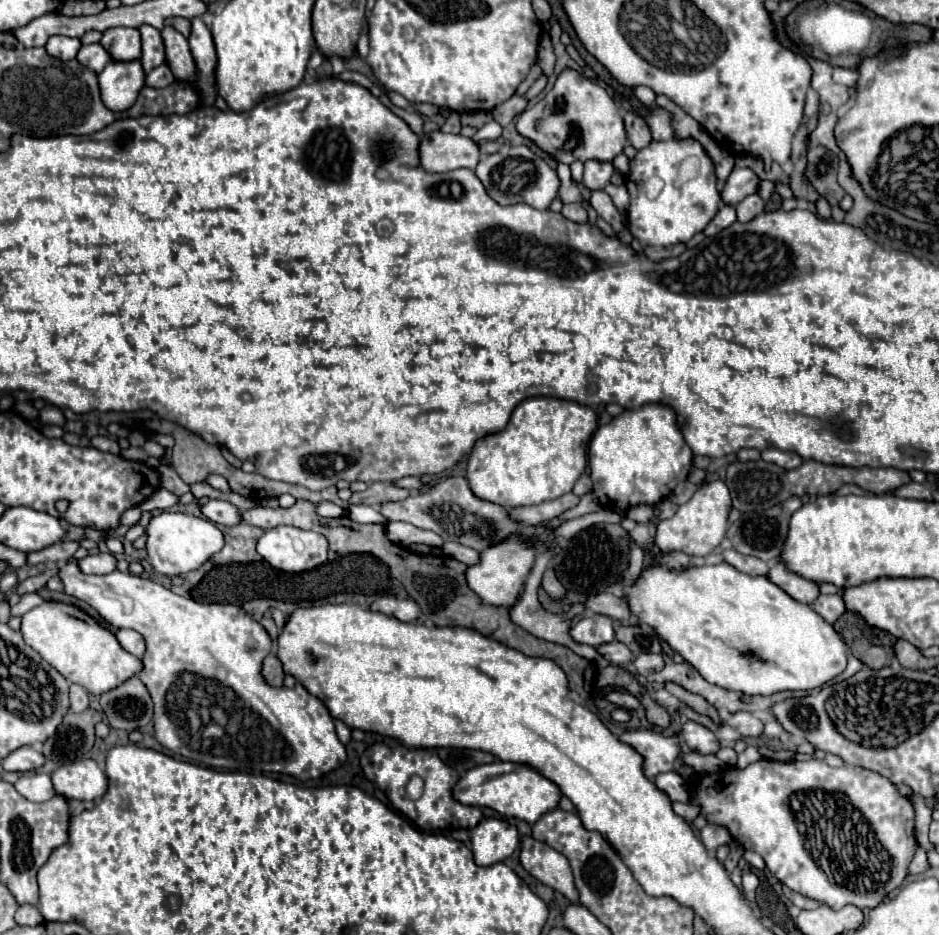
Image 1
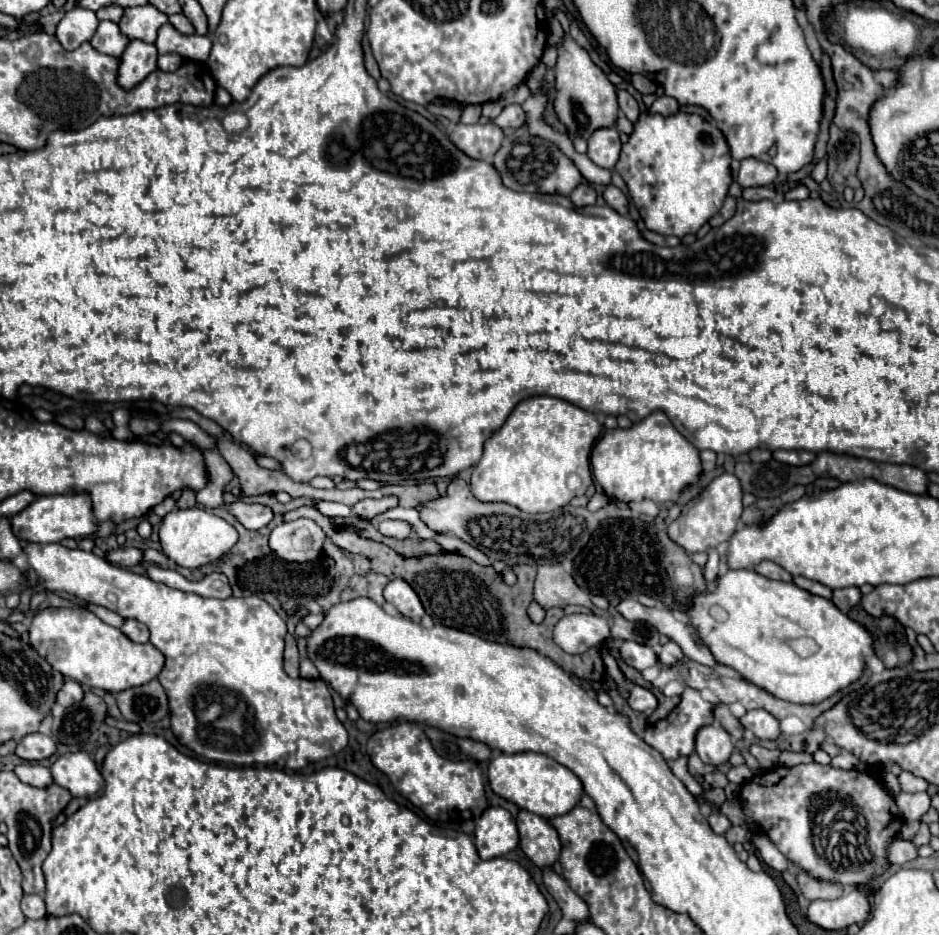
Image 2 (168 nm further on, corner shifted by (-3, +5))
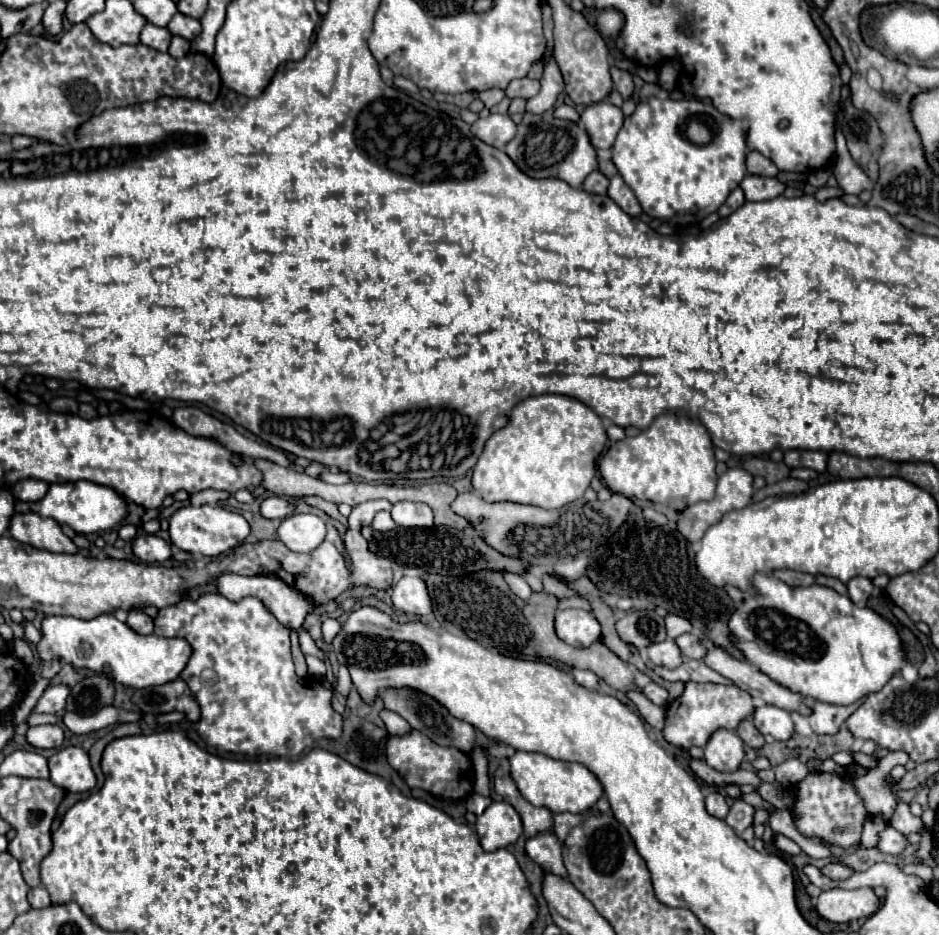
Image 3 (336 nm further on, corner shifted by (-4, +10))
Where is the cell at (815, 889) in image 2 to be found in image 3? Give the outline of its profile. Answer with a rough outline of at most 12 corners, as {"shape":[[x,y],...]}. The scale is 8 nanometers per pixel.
{"shape":[[831,862],[821,868],[821,874],[831,880],[847,880],[851,868]]}

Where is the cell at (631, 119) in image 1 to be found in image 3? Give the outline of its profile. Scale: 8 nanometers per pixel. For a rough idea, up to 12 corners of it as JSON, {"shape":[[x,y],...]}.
{"shape":[[611,68],[615,90],[629,100],[633,80],[625,70]]}

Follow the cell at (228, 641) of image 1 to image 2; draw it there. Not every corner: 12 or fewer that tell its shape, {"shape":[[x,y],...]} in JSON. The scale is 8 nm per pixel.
{"shape":[[60,543],[48,591],[138,619],[178,741],[298,771],[348,733],[322,679],[284,671],[284,619]]}

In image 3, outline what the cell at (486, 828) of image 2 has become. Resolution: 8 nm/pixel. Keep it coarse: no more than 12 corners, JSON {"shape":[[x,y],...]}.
{"shape":[[491,802],[475,830],[485,852],[505,848],[523,834],[507,802]]}

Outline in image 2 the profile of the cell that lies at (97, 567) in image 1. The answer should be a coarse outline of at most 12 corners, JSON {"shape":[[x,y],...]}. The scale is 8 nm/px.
{"shape":[[120,547],[106,553],[110,563],[124,567],[140,565],[144,551]]}

